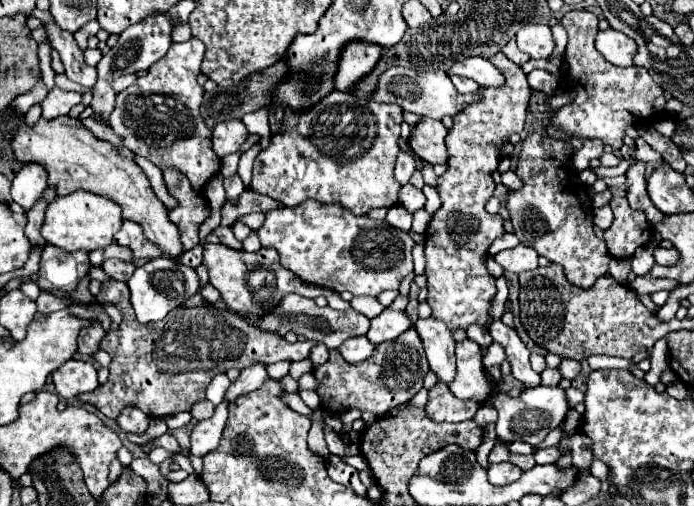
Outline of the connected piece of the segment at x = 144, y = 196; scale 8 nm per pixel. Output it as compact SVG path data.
M61 116L55 120L39 120L29 128L23 120L11 120L9 130L13 132L13 152L21 162L39 162L49 172L49 186L57 188L57 196L65 196L73 190L89 190L97 196L109 198L121 206L123 220L139 222L143 236L155 244L165 256L177 260L183 254L177 226L169 220L169 210L155 196L143 170L117 154L117 148L109 142L95 138L79 120Z

